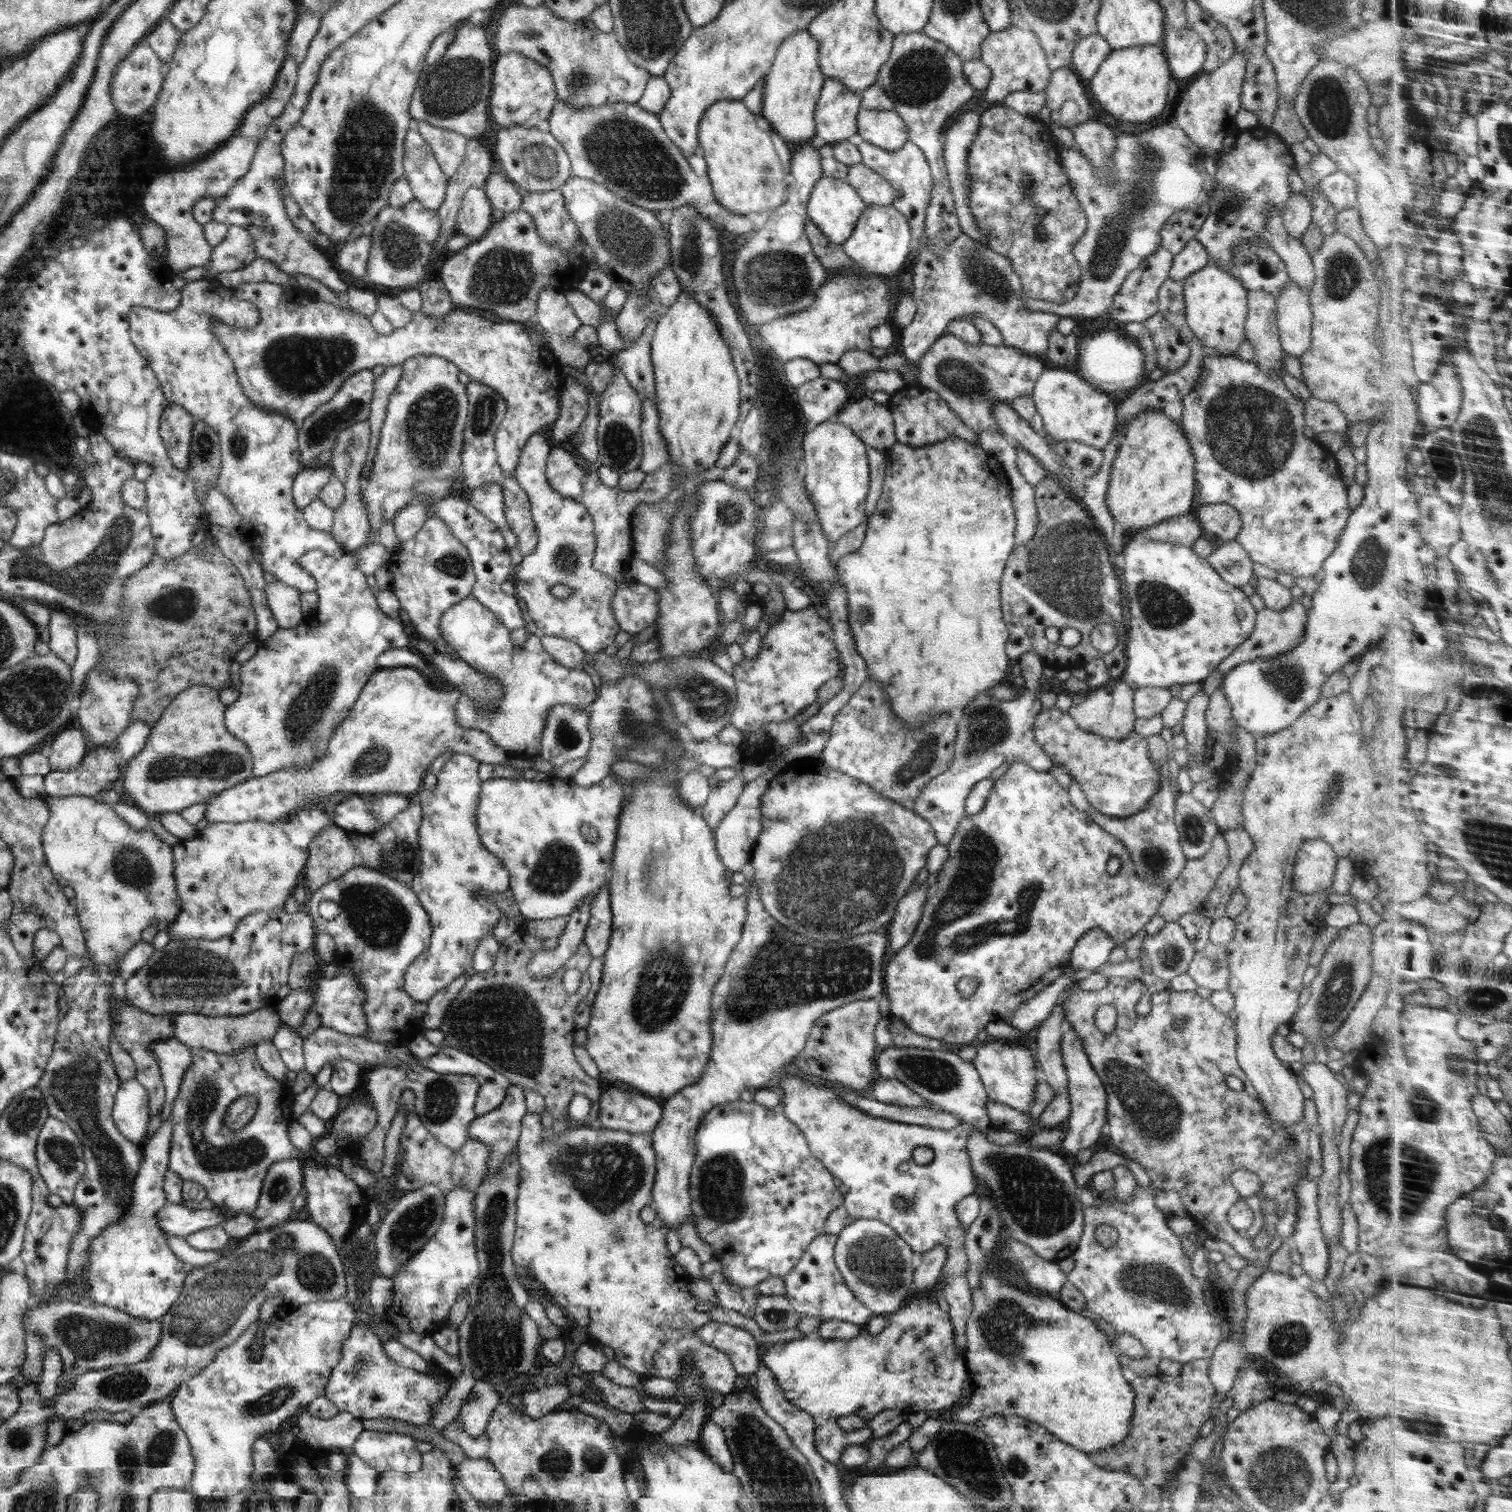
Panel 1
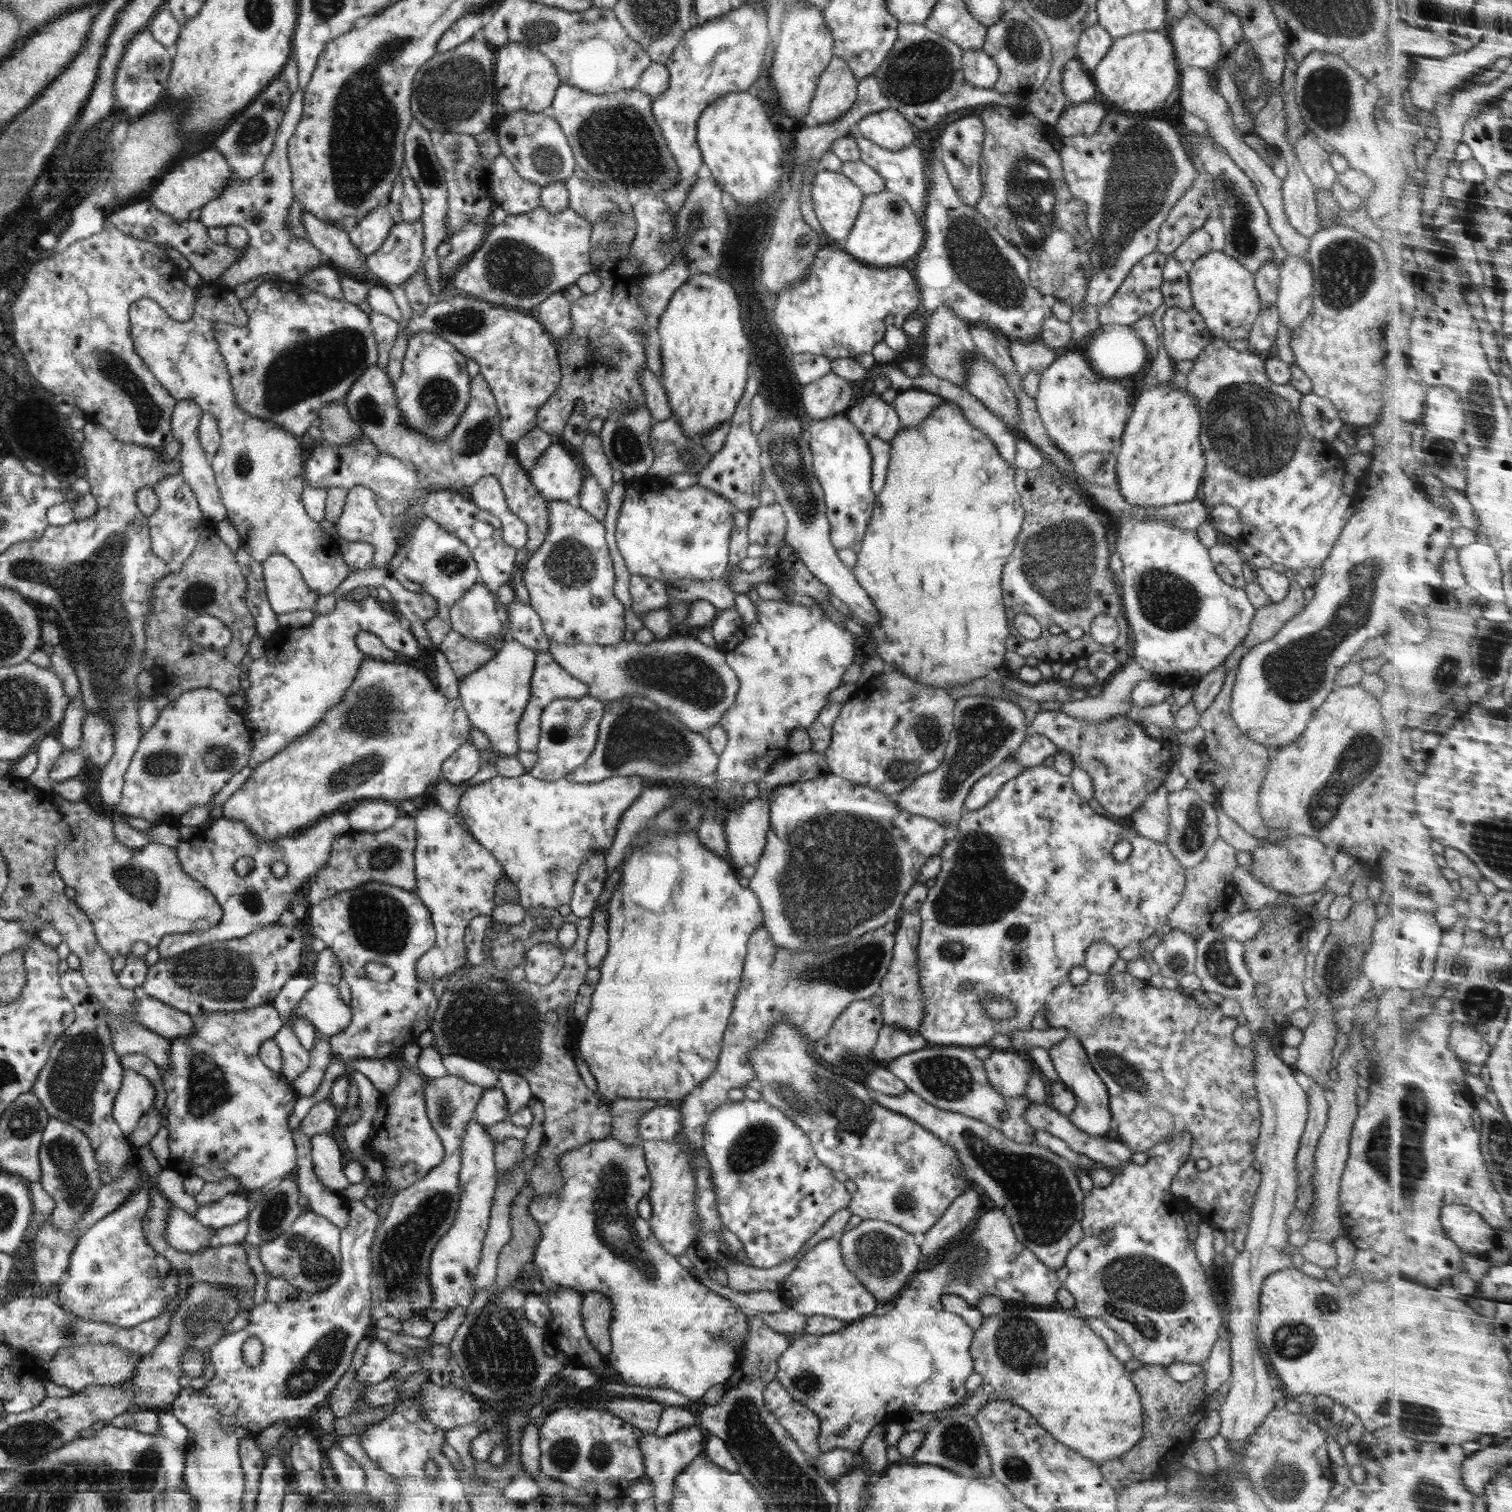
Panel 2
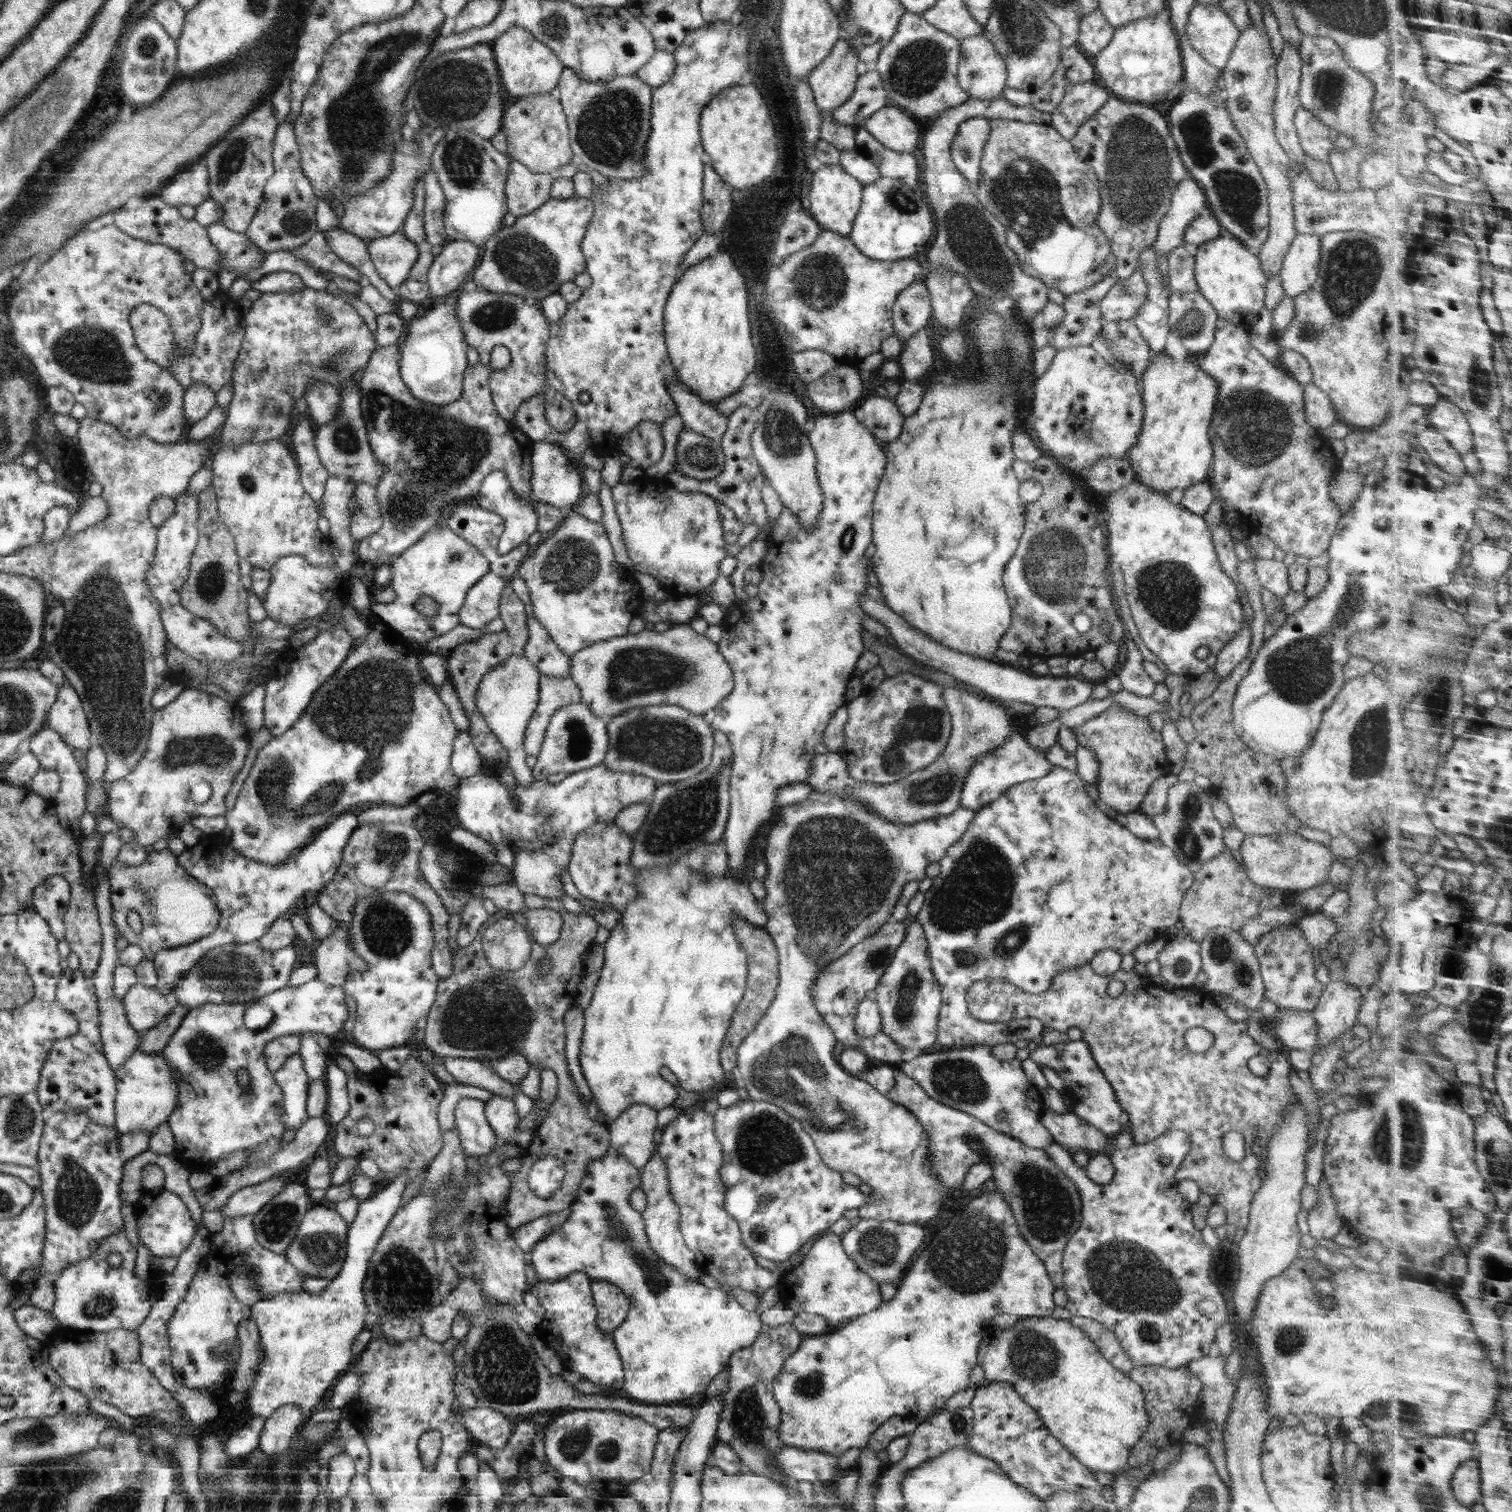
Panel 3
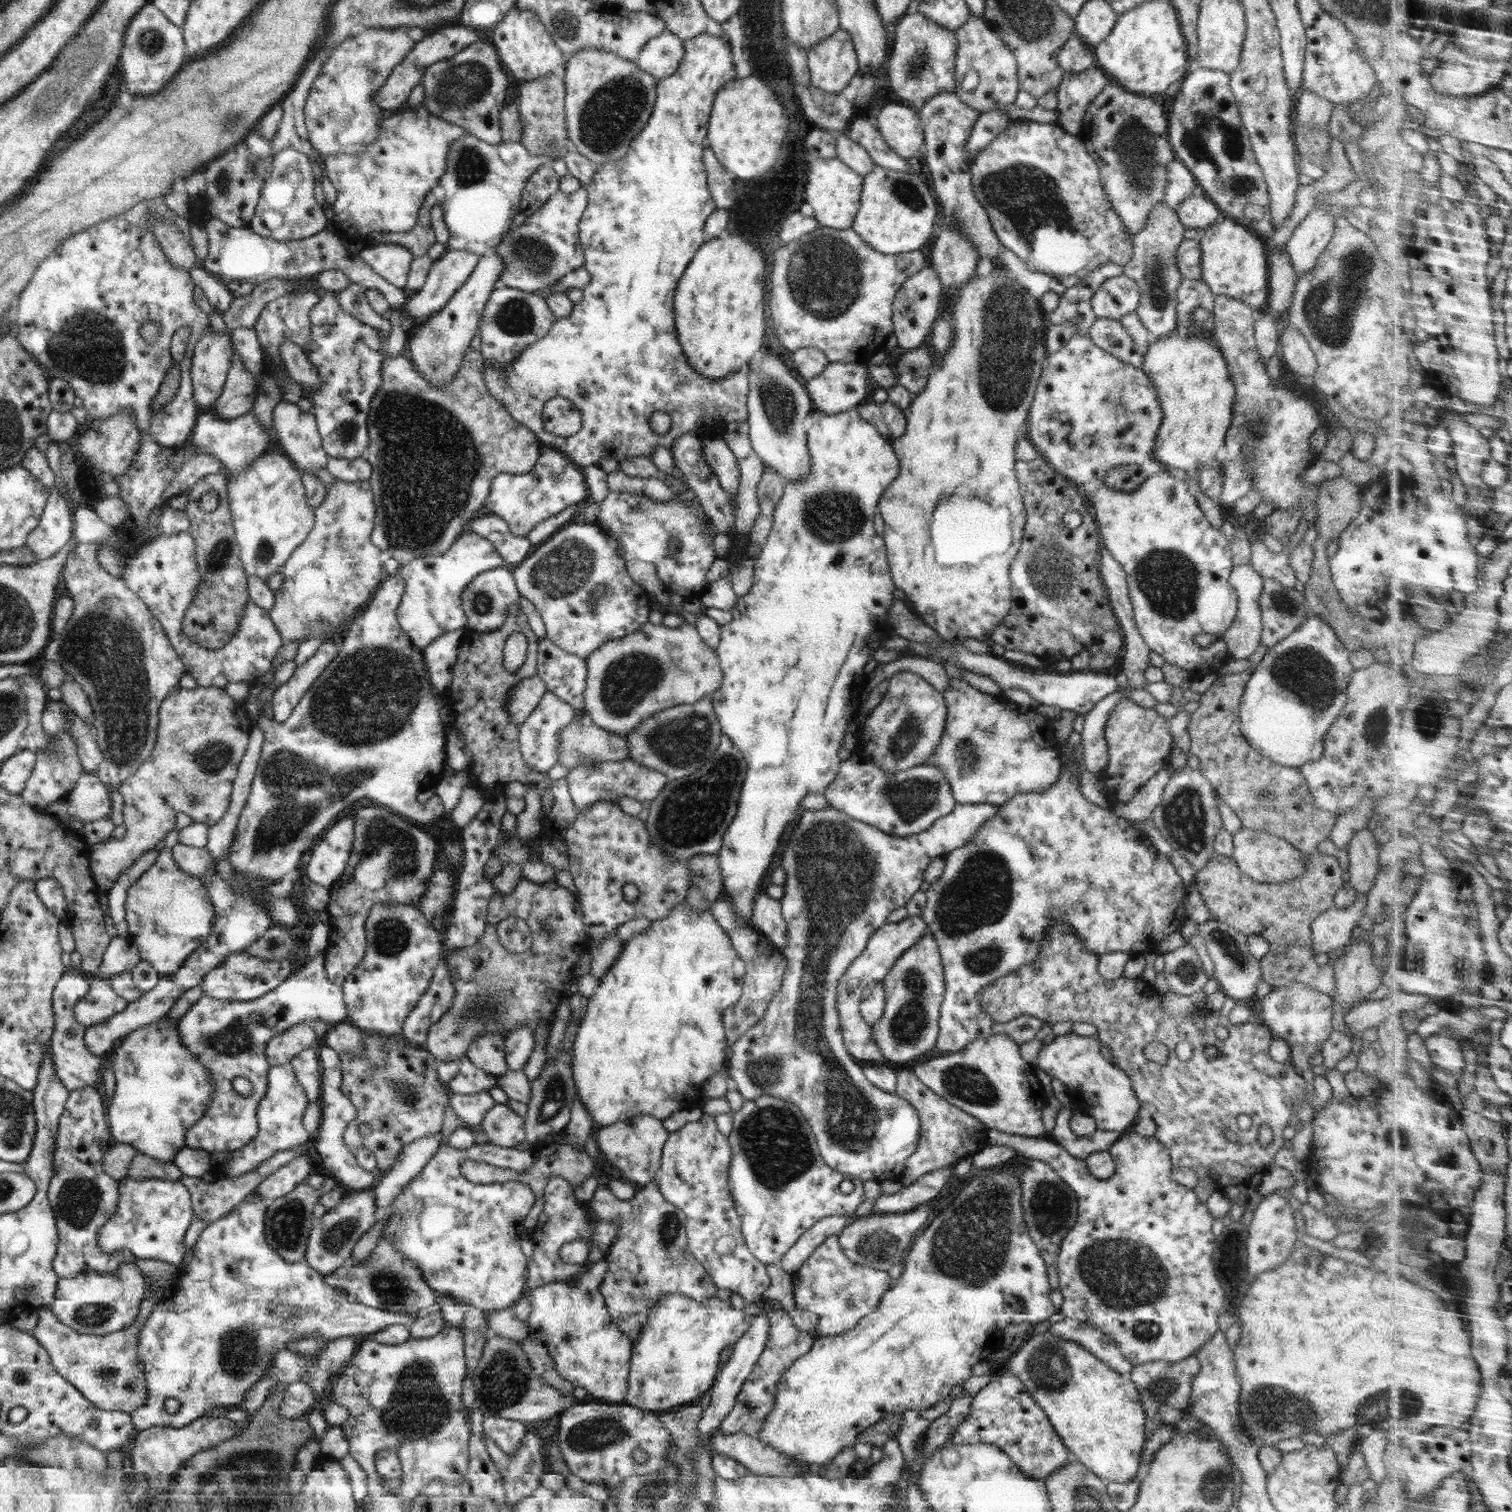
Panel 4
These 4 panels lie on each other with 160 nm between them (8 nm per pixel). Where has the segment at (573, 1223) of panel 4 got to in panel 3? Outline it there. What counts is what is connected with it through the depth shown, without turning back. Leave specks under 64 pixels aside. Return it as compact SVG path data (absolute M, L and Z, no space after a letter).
M552 1157L540 1159L530 1168L528 1188L546 1200L563 1184L564 1176L562 1161Z

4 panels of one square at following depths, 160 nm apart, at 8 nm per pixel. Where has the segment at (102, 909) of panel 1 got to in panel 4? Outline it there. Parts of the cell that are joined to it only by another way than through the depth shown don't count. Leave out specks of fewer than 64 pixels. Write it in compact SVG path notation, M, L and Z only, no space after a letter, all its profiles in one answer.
M162 845L156 862L128 890L127 939L139 950L141 960L168 977L212 932L216 915L207 888L198 877L185 873L172 858L171 848Z

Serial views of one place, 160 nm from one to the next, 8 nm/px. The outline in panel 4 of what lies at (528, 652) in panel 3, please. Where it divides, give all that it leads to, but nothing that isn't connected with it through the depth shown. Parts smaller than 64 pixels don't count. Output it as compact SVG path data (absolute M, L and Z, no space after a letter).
M548 637L538 640L539 647L537 652L537 676L546 682L546 689L552 692L558 698L564 700L566 704L574 708L574 722L578 726L582 724L592 724L588 719L584 709L584 692L586 691L586 680L588 680L587 664L584 658L575 654L564 652L559 646L556 646Z

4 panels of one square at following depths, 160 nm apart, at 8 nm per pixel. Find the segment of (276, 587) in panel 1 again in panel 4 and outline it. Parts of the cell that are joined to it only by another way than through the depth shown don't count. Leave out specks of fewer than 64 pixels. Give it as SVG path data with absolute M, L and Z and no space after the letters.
M334 479L333 484L327 489L324 501L314 509L314 515L313 529L308 533L306 540L283 564L280 570L284 577L283 585L273 592L275 601L269 610L269 617L284 642L297 641L297 644L300 644L306 638L331 632L340 622L363 610L386 576L382 560L379 559L381 550L371 543L376 506L368 479L355 482Z

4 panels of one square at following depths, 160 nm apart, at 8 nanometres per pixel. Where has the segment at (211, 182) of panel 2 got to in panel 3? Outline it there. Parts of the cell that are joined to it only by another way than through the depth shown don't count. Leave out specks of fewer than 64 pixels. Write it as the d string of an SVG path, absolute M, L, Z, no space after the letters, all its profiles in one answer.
M204 162L190 164L178 171L161 190L160 198L172 207L199 206L210 199L209 174Z

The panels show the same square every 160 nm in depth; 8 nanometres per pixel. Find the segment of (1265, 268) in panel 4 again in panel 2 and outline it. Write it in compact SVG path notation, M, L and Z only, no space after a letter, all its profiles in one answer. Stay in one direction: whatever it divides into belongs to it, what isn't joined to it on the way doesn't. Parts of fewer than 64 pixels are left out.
M1210 251L1194 261L1188 272L1193 308L1200 313L1213 338L1224 341L1248 339L1261 304L1255 276L1239 261L1223 252Z

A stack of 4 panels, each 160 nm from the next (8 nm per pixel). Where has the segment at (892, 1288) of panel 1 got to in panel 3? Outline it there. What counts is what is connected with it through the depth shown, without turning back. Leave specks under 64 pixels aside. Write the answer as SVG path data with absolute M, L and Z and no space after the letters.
M862 1219L841 1236L841 1243L856 1266L876 1282L880 1282L880 1286L885 1282L898 1284L923 1247L924 1231L920 1225L899 1224L890 1220Z

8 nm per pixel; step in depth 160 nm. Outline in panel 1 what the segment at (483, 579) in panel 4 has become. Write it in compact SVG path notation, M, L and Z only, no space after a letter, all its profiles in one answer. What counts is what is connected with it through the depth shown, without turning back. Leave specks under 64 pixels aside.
M472 596L448 608L440 619L439 629L441 638L447 640L460 660L486 675L496 677L504 691L504 696L498 702L498 710L494 714L480 716L474 699L464 690L455 688L460 694L456 704L456 719L460 721L460 727L481 730L490 736L496 747L512 753L514 757L532 759L539 755L546 717L552 707L586 707L594 700L594 682L588 673L582 669L568 668L550 656L542 646L539 633L529 633L526 642L517 647L512 642L511 630Z

